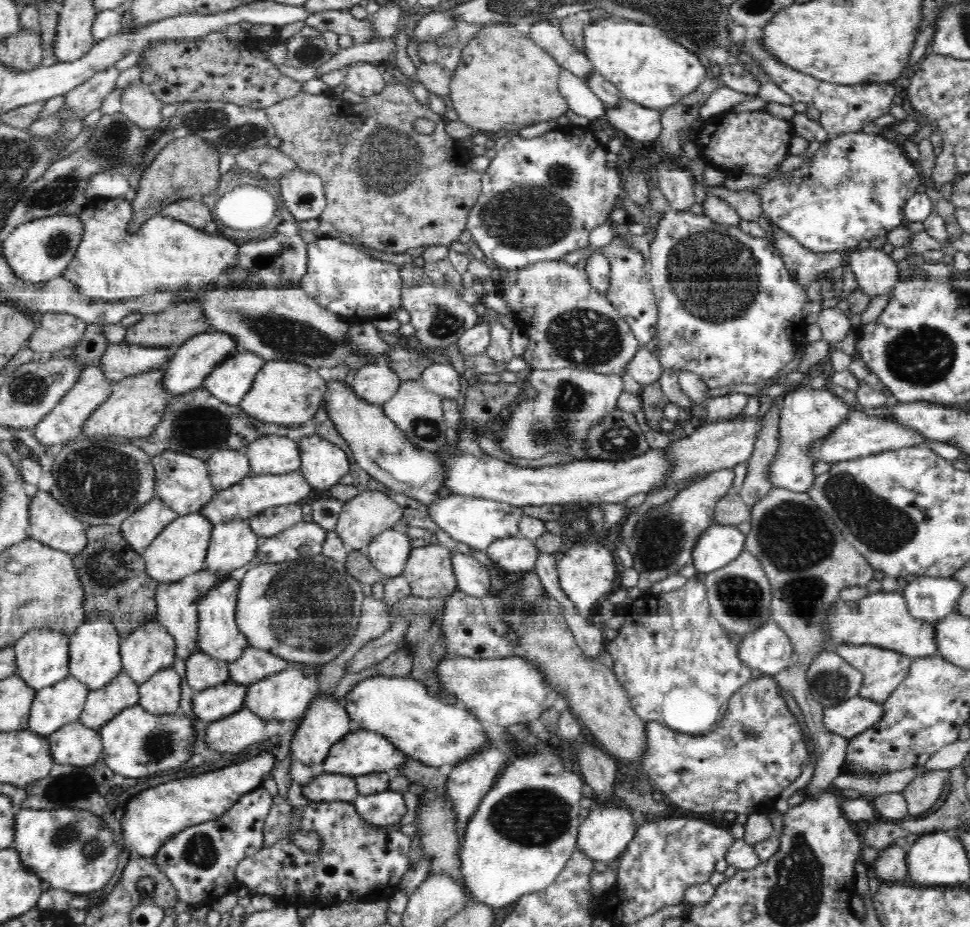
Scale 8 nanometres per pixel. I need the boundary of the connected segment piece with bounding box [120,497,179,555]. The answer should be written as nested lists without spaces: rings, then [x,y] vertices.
[[[155,497],[133,512],[121,524],[121,533],[132,550],[141,555],[152,544],[157,534],[160,534],[160,531],[178,516],[175,510]]]

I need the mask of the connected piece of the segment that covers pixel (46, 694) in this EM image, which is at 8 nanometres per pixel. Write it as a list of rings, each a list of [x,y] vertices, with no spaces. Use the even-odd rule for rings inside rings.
[[[71,676],[42,688],[34,698],[27,730],[47,737],[62,726],[79,721],[90,692]]]

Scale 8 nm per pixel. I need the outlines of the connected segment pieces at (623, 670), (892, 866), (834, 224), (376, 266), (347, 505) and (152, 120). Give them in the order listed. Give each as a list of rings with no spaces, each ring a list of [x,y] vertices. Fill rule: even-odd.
[[[698,578],[670,592],[647,592],[629,601],[623,608],[625,621],[617,636],[606,641],[605,648],[613,658],[613,673],[628,692],[632,709],[645,722],[656,722],[675,732],[704,735],[714,731],[727,714],[732,696],[751,679],[752,669],[740,659],[736,641],[730,641],[728,631],[711,615],[707,589]]]
[[[894,844],[885,848],[869,867],[870,874],[886,882],[902,882],[908,879],[907,851]]]
[[[858,131],[824,140],[811,163],[803,163],[793,171],[748,190],[760,196],[761,208],[764,208],[767,220],[778,226],[776,230],[794,238],[805,249],[820,254],[847,254],[867,244],[872,238],[886,236],[892,228],[906,224],[904,206],[916,194],[920,184],[922,178],[902,148],[890,140],[884,140],[881,135]]]
[[[321,236],[308,244],[307,254],[308,268],[305,276],[301,279],[300,286],[326,310],[349,320],[360,321],[361,318],[370,316],[370,314],[366,314],[366,310],[372,310],[374,316],[378,316],[378,314],[388,314],[388,312],[394,313],[401,308],[400,296],[403,292],[403,282],[401,268],[396,264],[374,259],[342,240]]]
[[[366,490],[343,504],[342,512],[334,530],[342,539],[348,552],[362,550],[383,530],[392,528],[402,518],[402,515],[403,507],[394,499],[376,490]]]
[[[136,82],[121,92],[121,112],[132,122],[149,131],[164,122],[160,111],[163,102],[148,88],[147,84]]]

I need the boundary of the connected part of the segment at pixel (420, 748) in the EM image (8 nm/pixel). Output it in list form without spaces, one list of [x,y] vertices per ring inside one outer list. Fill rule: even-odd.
[[[411,676],[368,677],[346,694],[344,709],[351,719],[352,731],[363,729],[384,735],[408,759],[426,766],[458,766],[480,754],[490,741],[472,712],[459,704],[447,704]]]

